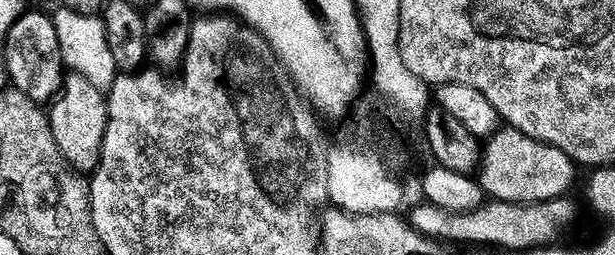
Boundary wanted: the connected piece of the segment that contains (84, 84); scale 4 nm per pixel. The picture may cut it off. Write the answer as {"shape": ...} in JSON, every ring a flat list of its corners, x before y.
{"shape":[[71,71,65,77,60,92,61,95,48,108,52,138,56,138,56,146,60,146,60,154,64,154,66,161,75,170,83,174,93,173,99,158,102,157,102,139,108,122,106,96,103,89,92,86,88,78,75,71]]}

